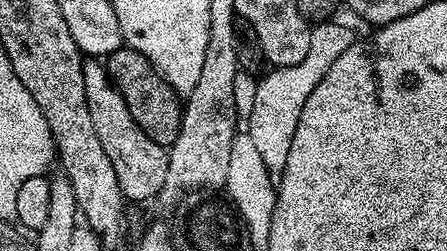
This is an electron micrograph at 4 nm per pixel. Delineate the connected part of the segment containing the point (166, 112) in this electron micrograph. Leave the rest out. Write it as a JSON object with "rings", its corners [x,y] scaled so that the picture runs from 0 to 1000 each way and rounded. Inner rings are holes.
{"rings":[[[282,175],[239,219],[237,259],[253,327],[277,371],[277,394],[286,406],[309,510],[318,510],[318,526],[327,526],[327,542],[336,542],[336,558],[345,558],[356,582],[385,586],[389,558],[398,558],[403,498],[412,478],[405,378],[340,267],[336,239],[318,223],[318,207]]]}

